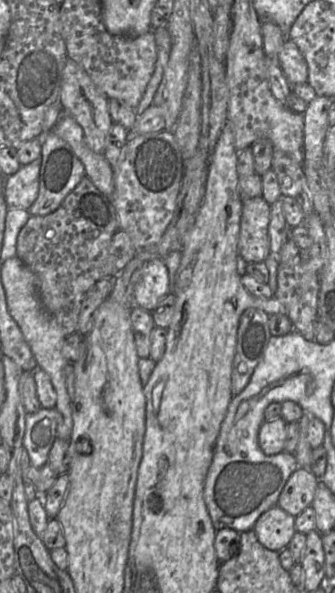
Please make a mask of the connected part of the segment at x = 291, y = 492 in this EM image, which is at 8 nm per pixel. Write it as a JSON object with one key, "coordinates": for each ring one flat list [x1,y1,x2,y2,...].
{"coordinates":[[297,468,280,493,278,506,297,517,312,505,319,480,310,469]]}

